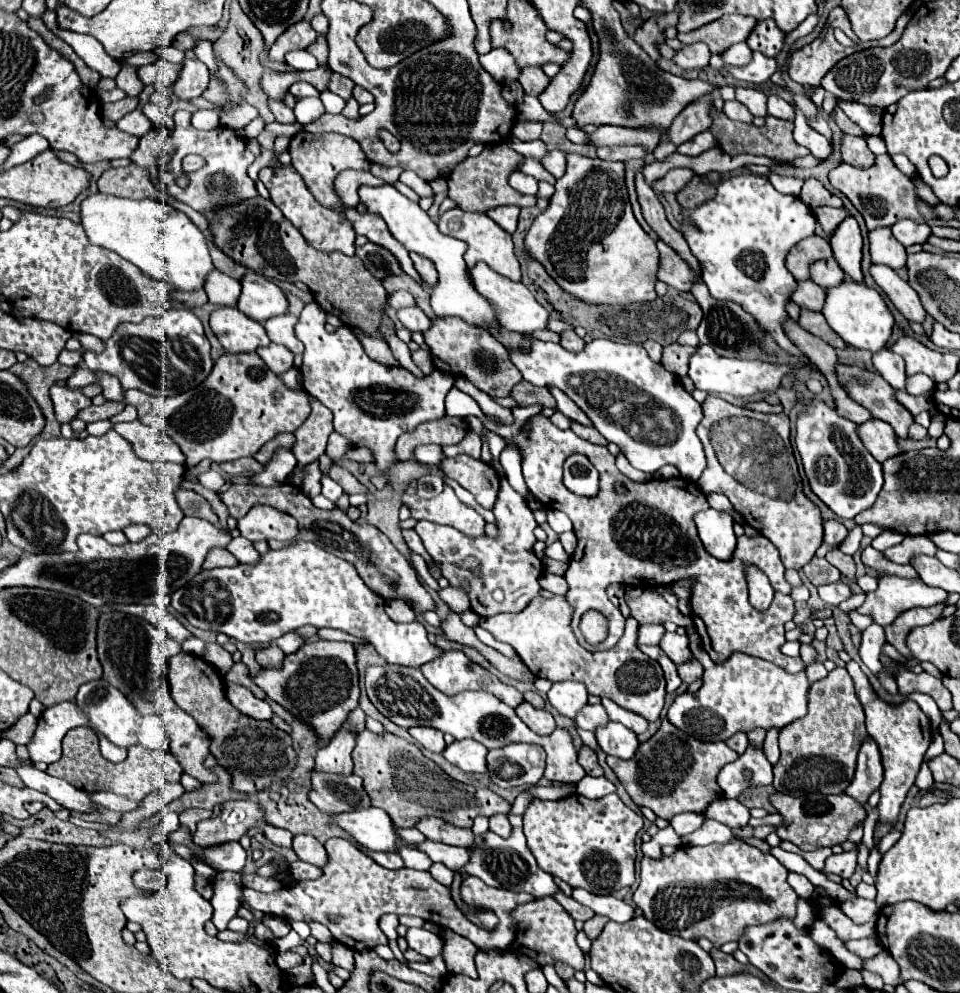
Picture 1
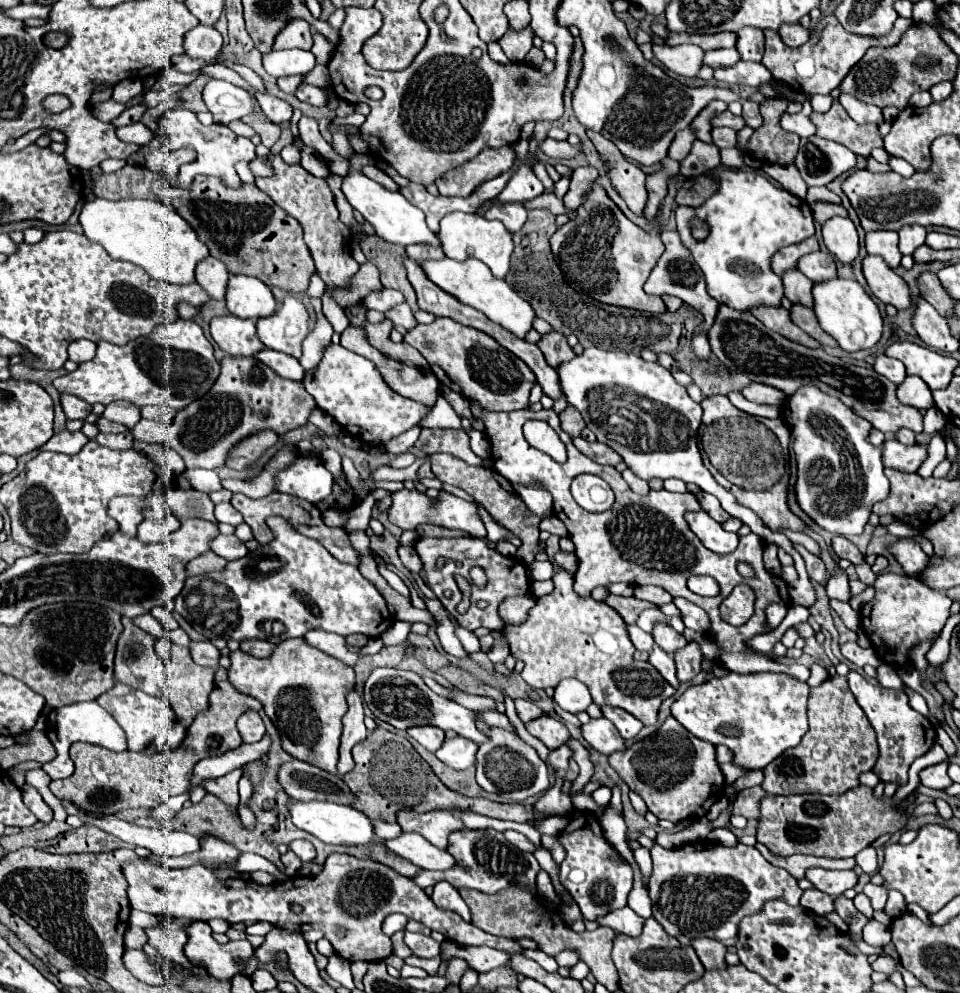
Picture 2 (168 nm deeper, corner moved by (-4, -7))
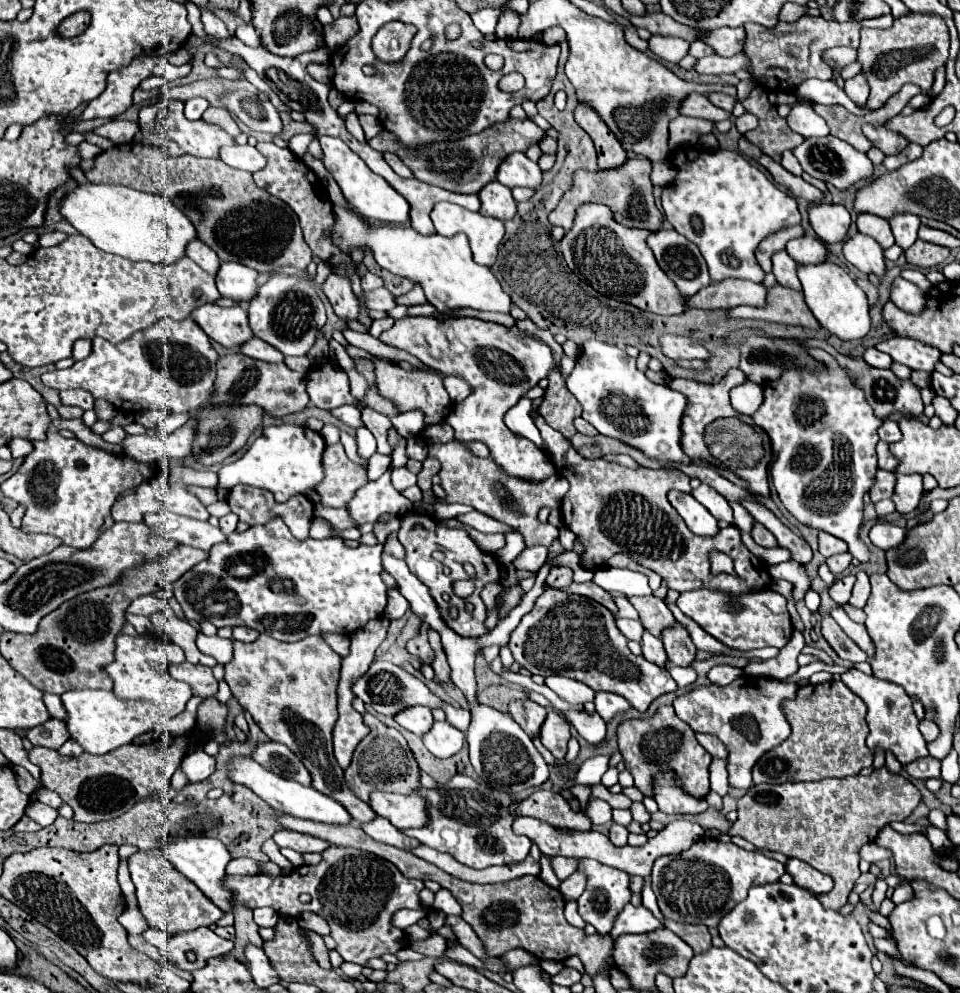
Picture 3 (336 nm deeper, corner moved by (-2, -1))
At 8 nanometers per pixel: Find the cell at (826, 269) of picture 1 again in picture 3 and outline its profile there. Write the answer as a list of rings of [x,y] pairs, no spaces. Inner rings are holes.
[[[800,236],[790,240],[790,244],[786,244],[786,252],[798,262],[798,264],[820,264],[826,260],[826,248],[824,244],[814,238],[814,236]]]

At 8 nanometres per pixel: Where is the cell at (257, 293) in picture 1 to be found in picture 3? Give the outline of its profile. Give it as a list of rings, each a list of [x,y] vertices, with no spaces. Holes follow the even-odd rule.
[[[222,262],[216,272],[216,286],[224,298],[250,302],[258,290],[258,272],[238,262]]]

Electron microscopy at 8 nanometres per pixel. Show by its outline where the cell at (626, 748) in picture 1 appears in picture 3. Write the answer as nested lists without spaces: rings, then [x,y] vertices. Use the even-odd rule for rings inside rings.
[[[568,710],[568,712],[560,712],[574,728],[576,732],[590,744],[600,744],[606,738],[606,722],[594,712],[576,712],[576,710]]]

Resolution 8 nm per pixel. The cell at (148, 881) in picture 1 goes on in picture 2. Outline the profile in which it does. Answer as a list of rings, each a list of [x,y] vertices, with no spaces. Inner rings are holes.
[[[330,854],[324,862],[324,868],[316,876],[296,876],[284,882],[274,882],[270,886],[260,886],[244,878],[218,880],[210,870],[196,864],[182,870],[164,868],[148,860],[136,860],[124,864],[124,876],[128,880],[128,900],[136,910],[152,914],[168,914],[176,918],[192,920],[212,920],[224,918],[228,922],[270,922],[278,928],[290,932],[302,932],[306,928],[318,928],[332,942],[338,956],[348,962],[364,960],[384,960],[392,954],[392,942],[382,932],[382,922],[388,914],[400,912],[408,918],[416,918],[420,924],[444,934],[444,938],[466,944],[466,946],[490,946],[506,950],[510,954],[522,952],[516,940],[492,936],[470,922],[464,922],[458,914],[440,910],[422,888],[418,888],[410,878],[400,876],[392,868],[374,862],[362,860],[350,854]],[[290,904],[300,904],[302,914],[294,914]],[[342,926],[346,930],[344,938],[338,938],[336,930]]]

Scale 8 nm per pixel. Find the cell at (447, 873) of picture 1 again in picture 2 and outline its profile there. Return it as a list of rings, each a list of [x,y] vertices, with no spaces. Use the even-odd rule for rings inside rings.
[[[440,880],[440,882],[434,886],[432,900],[434,900],[434,904],[440,906],[442,910],[452,910],[452,912],[460,914],[464,920],[470,920],[470,910],[468,910],[468,906],[466,906],[466,902],[462,900],[460,892],[458,892],[452,884]]]

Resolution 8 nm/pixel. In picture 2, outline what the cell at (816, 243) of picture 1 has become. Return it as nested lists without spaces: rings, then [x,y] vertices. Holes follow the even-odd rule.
[[[812,236],[812,238],[806,238],[804,242],[798,242],[798,244],[792,244],[792,246],[786,246],[784,250],[778,250],[776,252],[776,258],[772,258],[772,270],[782,276],[786,274],[788,270],[794,270],[798,266],[798,260],[806,254],[812,254],[812,252],[818,252],[820,250],[820,244],[818,240]]]

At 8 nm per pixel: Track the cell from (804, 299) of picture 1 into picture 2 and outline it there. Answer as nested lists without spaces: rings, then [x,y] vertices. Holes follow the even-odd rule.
[[[790,270],[788,274],[782,276],[784,282],[784,294],[790,302],[794,304],[802,304],[806,308],[812,308],[812,286],[814,282],[808,280],[804,274],[800,274],[800,270]]]

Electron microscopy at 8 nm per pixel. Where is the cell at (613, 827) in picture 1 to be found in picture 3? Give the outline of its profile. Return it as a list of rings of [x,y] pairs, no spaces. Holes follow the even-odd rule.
[[[580,860],[578,870],[582,870],[588,876],[588,886],[586,886],[584,894],[578,898],[578,912],[588,924],[592,924],[596,928],[596,932],[600,936],[606,936],[612,930],[616,916],[630,902],[630,896],[632,896],[630,888],[628,888],[630,876],[618,868],[602,866],[596,860]]]

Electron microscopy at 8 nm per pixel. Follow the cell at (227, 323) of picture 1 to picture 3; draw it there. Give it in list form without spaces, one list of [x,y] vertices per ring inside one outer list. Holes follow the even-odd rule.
[[[204,304],[192,312],[192,320],[206,332],[206,336],[224,348],[236,350],[254,334],[250,332],[244,306],[220,308],[218,304]]]

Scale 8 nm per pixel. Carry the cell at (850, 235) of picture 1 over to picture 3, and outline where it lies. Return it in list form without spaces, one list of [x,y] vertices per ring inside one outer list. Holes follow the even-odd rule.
[[[812,202],[808,206],[808,220],[818,238],[826,244],[842,242],[850,226],[850,214],[842,204]]]

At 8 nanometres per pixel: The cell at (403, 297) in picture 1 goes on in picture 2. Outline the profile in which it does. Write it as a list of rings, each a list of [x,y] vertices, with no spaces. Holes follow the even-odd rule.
[[[384,288],[384,290],[376,292],[376,294],[372,294],[368,300],[364,300],[364,306],[366,306],[368,310],[388,312],[388,308],[392,310],[394,306],[398,306],[398,304],[402,304],[402,302],[404,302],[404,294],[400,294],[400,292],[396,292],[396,290]]]

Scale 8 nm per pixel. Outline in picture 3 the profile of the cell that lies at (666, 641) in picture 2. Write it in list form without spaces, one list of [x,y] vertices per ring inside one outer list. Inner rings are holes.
[[[628,596],[628,600],[638,610],[642,626],[654,636],[660,636],[660,632],[662,632],[662,628],[666,628],[666,624],[676,622],[672,612],[664,604],[664,600],[660,600],[656,596]]]

